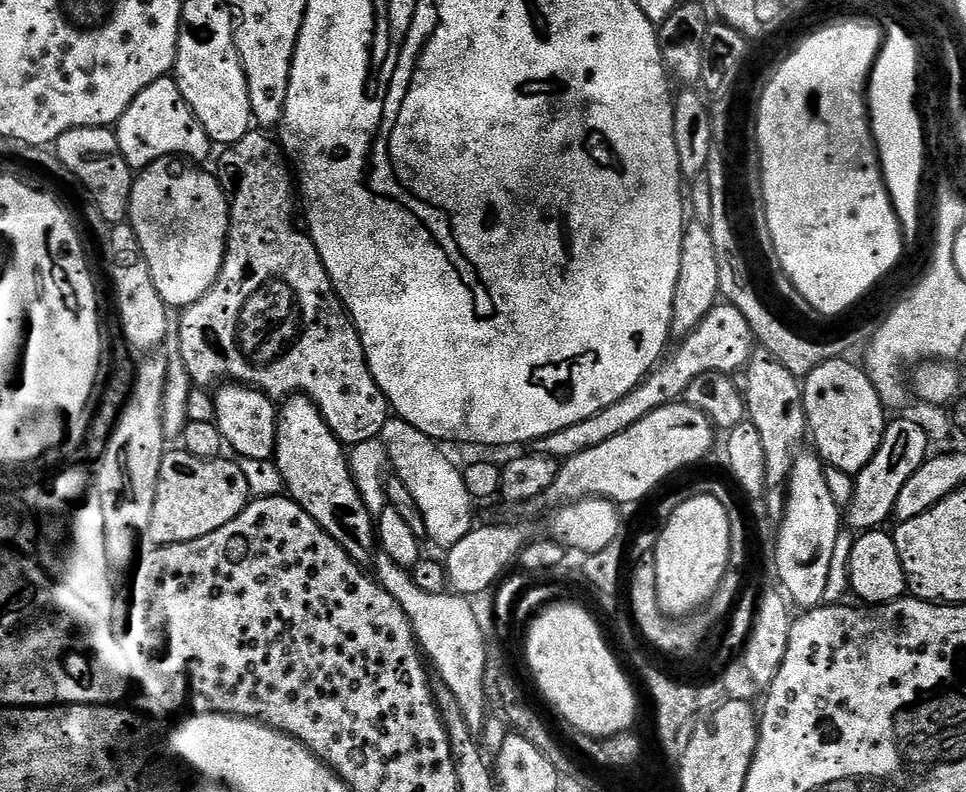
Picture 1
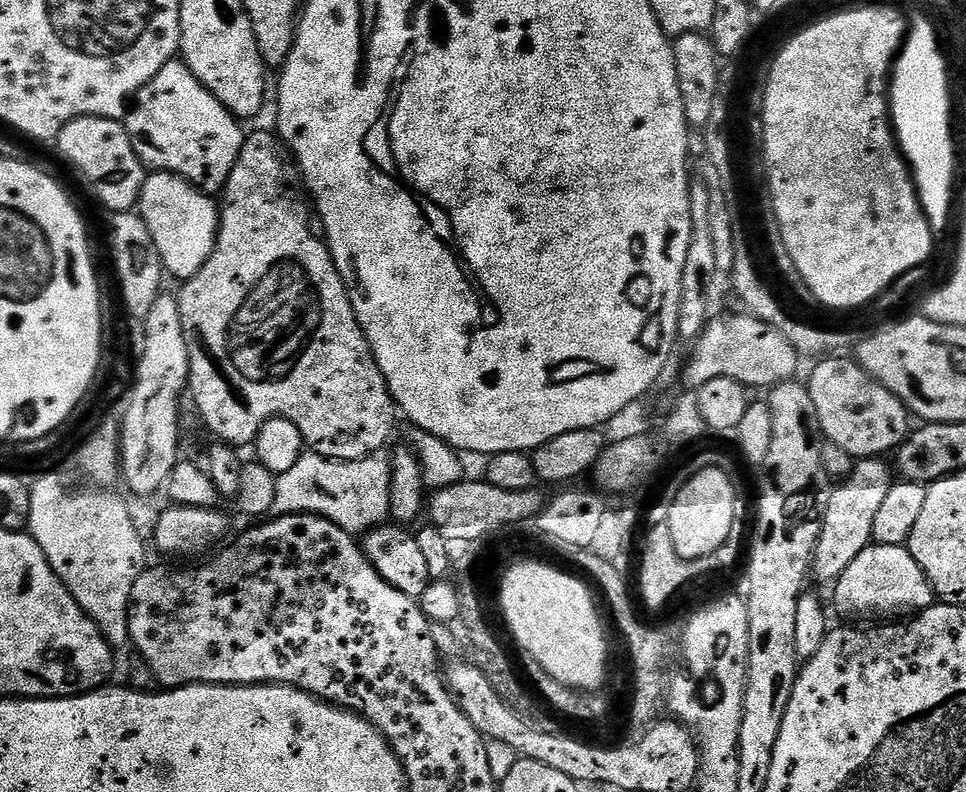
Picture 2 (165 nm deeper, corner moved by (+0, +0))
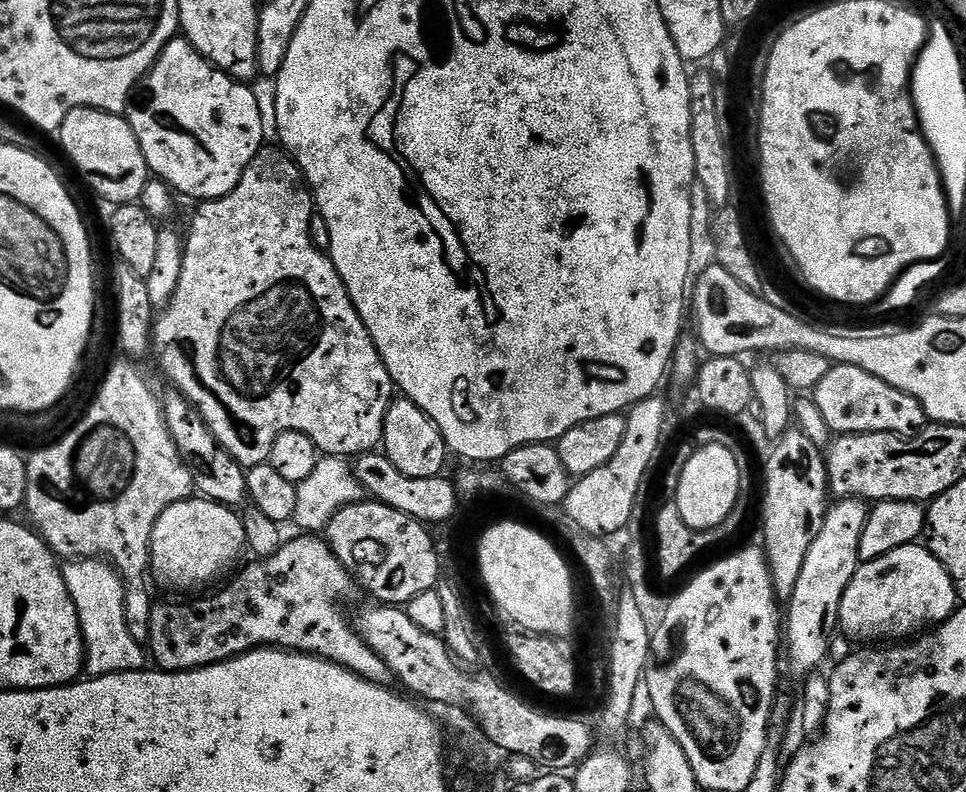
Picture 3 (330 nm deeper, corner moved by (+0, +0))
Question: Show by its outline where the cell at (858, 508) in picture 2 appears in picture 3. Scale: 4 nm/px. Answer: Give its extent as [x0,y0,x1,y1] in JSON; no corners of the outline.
[786,499,869,678]

